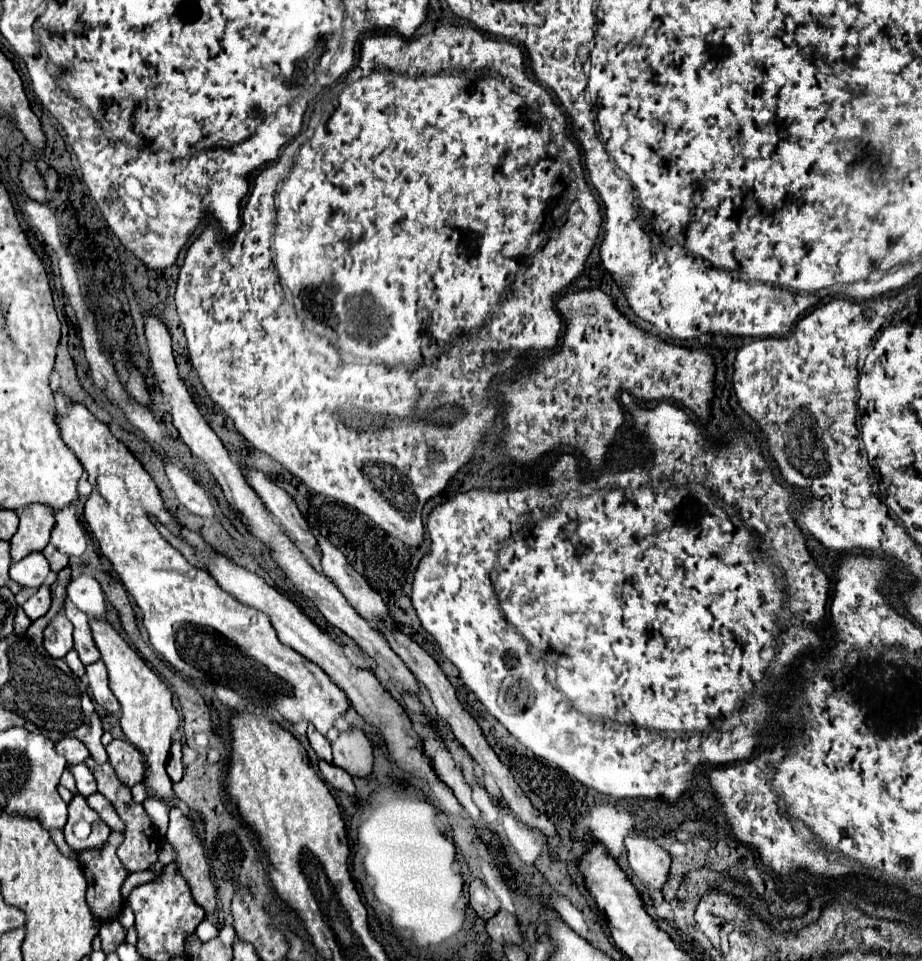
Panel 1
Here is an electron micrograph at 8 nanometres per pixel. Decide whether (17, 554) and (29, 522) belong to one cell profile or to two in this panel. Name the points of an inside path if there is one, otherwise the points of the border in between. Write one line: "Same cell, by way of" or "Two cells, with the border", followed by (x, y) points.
Same cell, by way of (32, 535)

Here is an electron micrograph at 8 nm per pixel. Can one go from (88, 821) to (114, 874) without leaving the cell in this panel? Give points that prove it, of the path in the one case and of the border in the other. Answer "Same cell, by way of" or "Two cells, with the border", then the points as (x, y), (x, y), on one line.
Two cells, with the border (63, 829), (66, 842), (74, 850), (77, 851), (89, 850), (90, 848), (101, 848), (102, 846), (104, 846), (105, 841), (108, 839), (111, 830)

